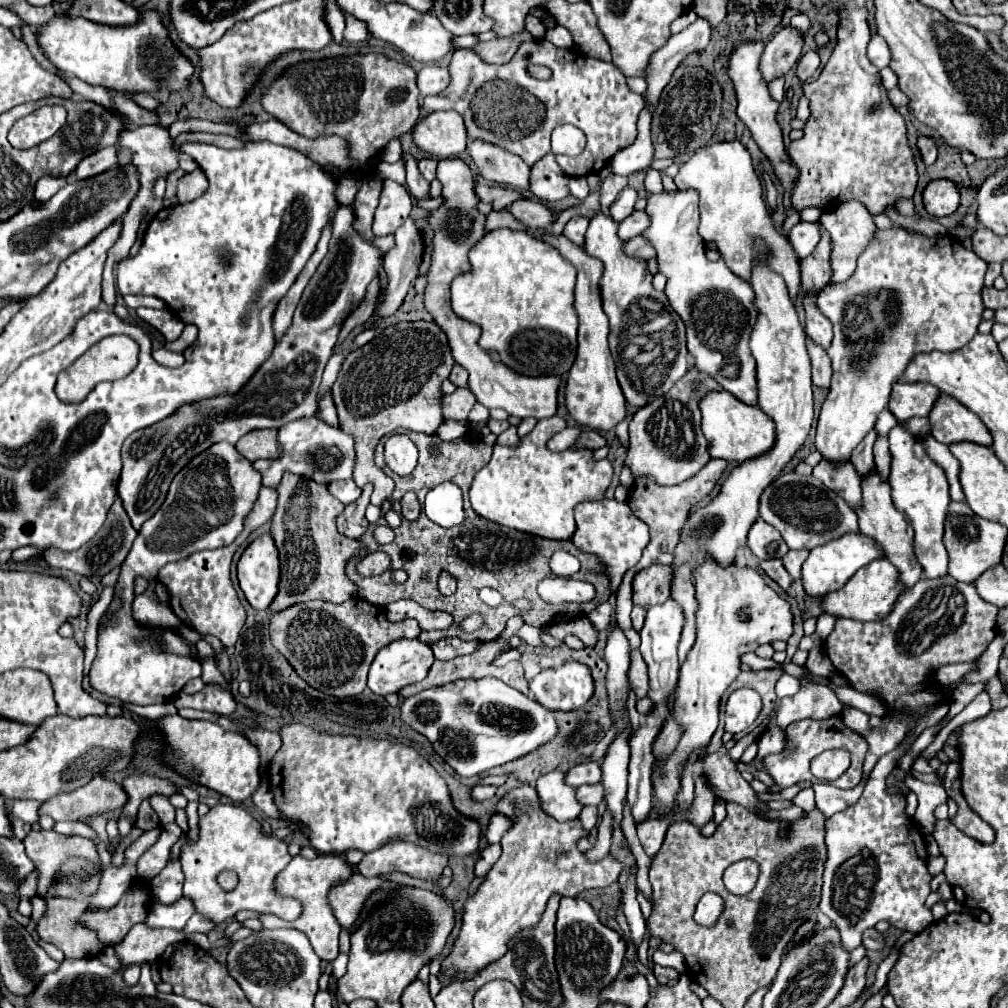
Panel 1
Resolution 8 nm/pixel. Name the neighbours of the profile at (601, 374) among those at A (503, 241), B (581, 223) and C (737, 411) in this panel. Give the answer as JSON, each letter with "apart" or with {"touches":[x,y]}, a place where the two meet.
{"A":{"touches":[574,297]},"B":{"touches":[570,241]},"C":"apart"}

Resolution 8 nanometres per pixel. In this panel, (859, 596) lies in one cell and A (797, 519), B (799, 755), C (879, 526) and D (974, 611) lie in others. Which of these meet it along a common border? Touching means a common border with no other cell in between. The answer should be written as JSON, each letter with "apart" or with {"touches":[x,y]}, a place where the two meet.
{"A":"apart","B":"apart","C":{"touches":[895,569]},"D":{"touches":[872,620]}}

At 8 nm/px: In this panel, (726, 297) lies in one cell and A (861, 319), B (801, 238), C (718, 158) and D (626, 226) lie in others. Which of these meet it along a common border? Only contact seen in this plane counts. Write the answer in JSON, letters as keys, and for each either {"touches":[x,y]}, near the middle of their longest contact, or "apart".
{"A":"apart","B":"apart","C":{"touches":[699,210]},"D":{"touches":[649,221]}}

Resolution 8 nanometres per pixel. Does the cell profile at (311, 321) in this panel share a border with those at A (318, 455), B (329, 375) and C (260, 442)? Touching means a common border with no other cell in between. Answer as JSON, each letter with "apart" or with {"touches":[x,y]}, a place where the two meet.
{"A":{"touches":[297,420]},"B":{"touches":[321,378]},"C":{"touches":[254,429]}}

